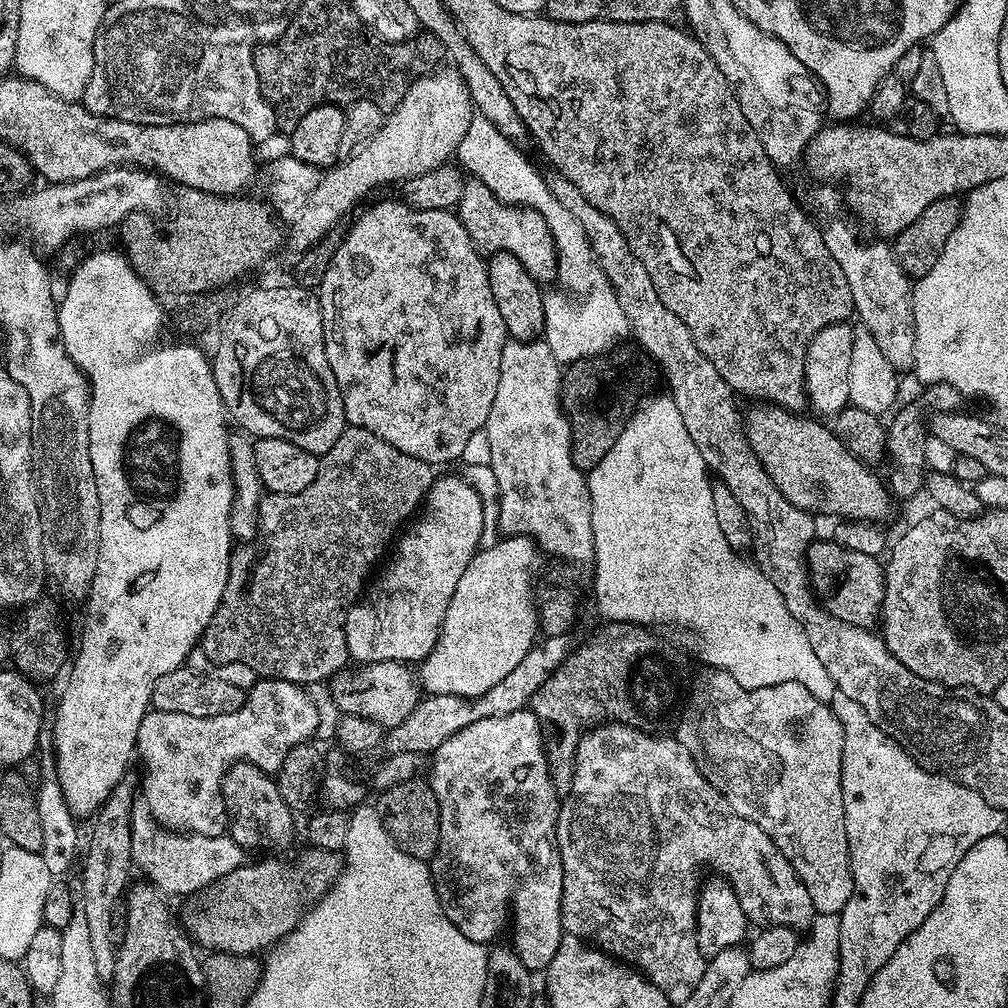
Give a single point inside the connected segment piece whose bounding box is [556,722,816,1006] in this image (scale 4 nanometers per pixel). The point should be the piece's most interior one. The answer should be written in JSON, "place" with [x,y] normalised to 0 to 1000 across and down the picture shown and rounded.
{"place":[634,811]}

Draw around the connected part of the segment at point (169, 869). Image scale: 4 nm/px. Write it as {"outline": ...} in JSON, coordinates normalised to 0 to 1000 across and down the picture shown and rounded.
{"outline":[[[142,796],[131,800],[129,839],[134,860],[138,864],[140,861],[147,868],[144,869],[146,876],[168,890],[189,890],[244,857],[244,842],[232,835],[229,828],[197,829],[191,825],[172,825],[170,821],[164,821],[156,815],[151,805]]]}

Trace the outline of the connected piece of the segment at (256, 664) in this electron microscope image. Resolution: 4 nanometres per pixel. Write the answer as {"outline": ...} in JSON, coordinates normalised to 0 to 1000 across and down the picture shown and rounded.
{"outline":[[[342,424],[335,438],[331,438],[331,442],[327,442],[327,446],[317,452],[315,474],[312,474],[312,478],[308,478],[308,482],[304,482],[304,486],[300,486],[296,490],[263,490],[258,495],[256,531],[252,539],[239,539],[231,547],[228,554],[228,565],[224,573],[224,585],[220,585],[220,597],[216,597],[216,605],[212,605],[212,613],[208,613],[204,625],[198,633],[197,642],[202,644],[204,653],[208,653],[214,659],[248,661],[248,665],[252,665],[255,672],[283,675],[299,681],[313,679],[316,675],[326,676],[333,668],[340,666],[344,660],[341,658],[346,658],[347,655],[341,632],[341,615],[345,611],[345,604],[357,594],[371,564],[378,559],[382,549],[386,547],[387,541],[394,529],[398,527],[399,521],[408,517],[411,509],[420,501],[421,491],[427,486],[430,475],[430,461],[419,458],[407,450],[399,450],[399,446],[387,442],[387,438],[379,438],[379,435],[367,431],[367,427]]]}

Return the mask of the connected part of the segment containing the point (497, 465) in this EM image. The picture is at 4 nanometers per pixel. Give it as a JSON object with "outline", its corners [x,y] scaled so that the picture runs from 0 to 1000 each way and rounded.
{"outline":[[[505,335],[500,340],[498,347],[498,367],[494,375],[494,391],[490,391],[490,403],[486,403],[486,415],[480,421],[479,436],[484,436],[484,448],[488,451],[486,461],[489,464],[490,473],[494,476],[496,487],[496,505],[492,520],[495,527],[501,533],[526,532],[532,537],[537,549],[553,552],[556,556],[564,556],[567,560],[586,561],[589,556],[589,526],[587,525],[587,503],[585,502],[585,486],[583,485],[583,473],[569,462],[567,453],[567,424],[563,422],[563,414],[561,413],[559,405],[556,404],[556,370],[558,363],[550,355],[550,347],[539,335],[535,337],[510,337]]]}

